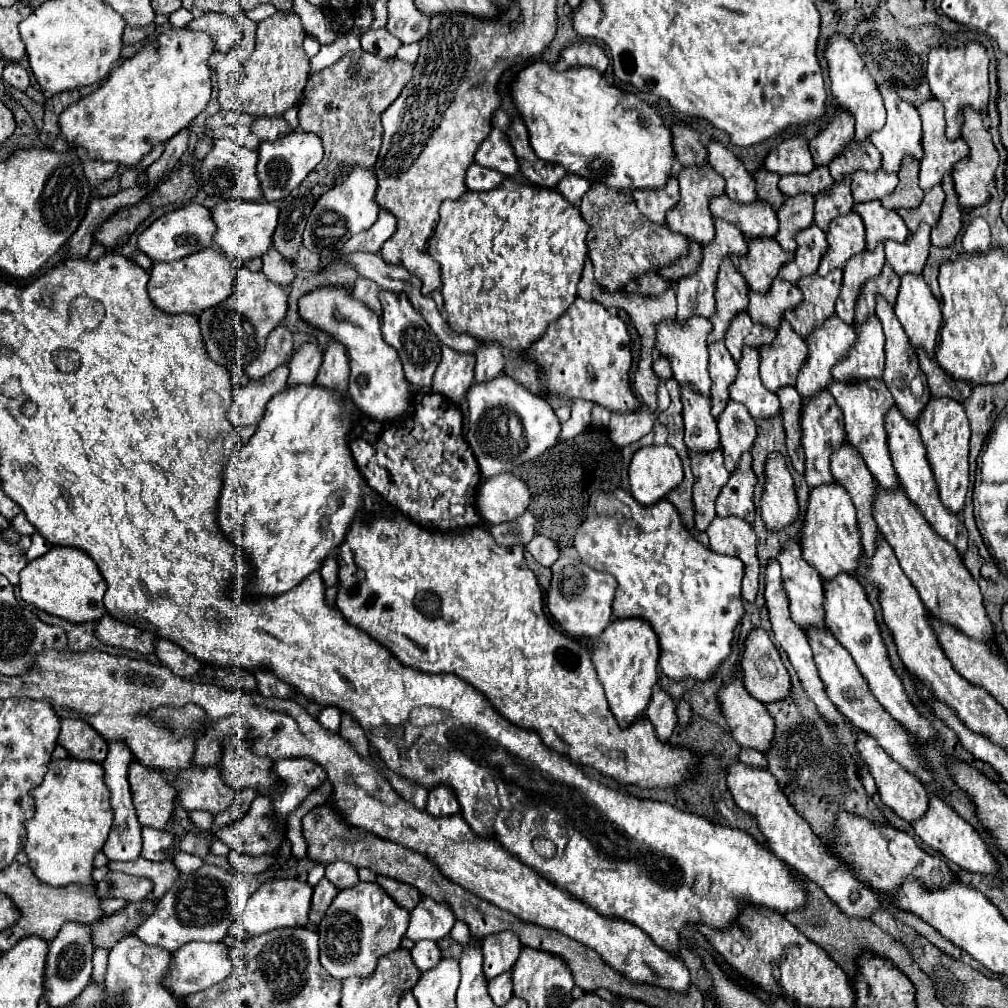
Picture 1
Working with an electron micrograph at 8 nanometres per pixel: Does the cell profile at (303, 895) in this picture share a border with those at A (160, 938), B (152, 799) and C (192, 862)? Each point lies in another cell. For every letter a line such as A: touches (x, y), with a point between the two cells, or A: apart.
A: touches (244, 907)
B: apart
C: apart

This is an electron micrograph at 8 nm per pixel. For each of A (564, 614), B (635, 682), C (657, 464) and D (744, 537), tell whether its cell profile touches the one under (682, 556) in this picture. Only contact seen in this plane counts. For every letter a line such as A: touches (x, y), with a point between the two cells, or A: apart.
A: touches (604, 572)
B: touches (654, 632)
C: touches (645, 504)
D: touches (739, 559)

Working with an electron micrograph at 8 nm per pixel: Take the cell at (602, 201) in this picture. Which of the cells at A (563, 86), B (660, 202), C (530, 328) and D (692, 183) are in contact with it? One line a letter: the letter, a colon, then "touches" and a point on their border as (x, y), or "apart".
A: touches (612, 188)
B: touches (643, 214)
C: touches (587, 230)
D: touches (677, 232)

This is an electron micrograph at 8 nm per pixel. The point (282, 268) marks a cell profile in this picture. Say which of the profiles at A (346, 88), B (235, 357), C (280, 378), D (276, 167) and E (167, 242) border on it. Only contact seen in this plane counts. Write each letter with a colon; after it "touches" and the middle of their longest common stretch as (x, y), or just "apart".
A: touches (281, 254)
B: touches (274, 282)
C: apart
D: apart
E: apart

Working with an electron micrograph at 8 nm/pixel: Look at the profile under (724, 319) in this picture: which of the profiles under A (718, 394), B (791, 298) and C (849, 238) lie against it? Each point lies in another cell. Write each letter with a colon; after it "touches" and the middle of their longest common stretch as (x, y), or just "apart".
A: touches (715, 342)
B: touches (748, 301)
C: apart

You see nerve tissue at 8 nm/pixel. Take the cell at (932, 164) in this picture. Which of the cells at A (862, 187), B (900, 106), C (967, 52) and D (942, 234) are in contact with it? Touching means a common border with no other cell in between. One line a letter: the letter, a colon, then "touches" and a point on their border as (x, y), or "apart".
A: apart
B: touches (922, 134)
C: touches (945, 121)
D: touches (944, 177)

